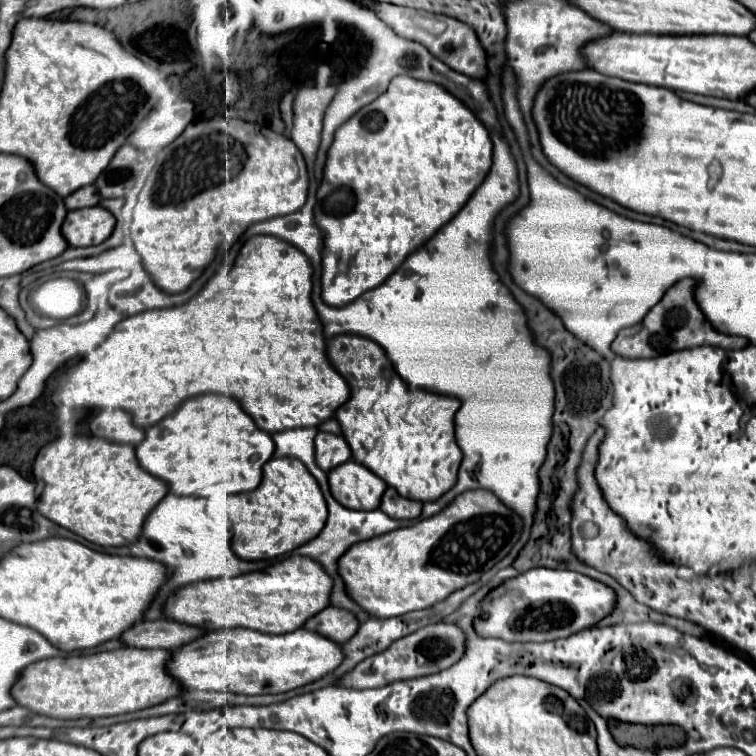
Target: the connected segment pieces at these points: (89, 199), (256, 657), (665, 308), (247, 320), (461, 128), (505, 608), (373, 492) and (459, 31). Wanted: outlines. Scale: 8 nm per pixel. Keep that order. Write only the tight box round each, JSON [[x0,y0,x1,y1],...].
[[64,186,100,210],[168,628,344,694],[612,278,748,358],[54,236,350,432],[314,76,492,306],[474,568,614,642],[328,460,388,510],[376,2,488,80]]

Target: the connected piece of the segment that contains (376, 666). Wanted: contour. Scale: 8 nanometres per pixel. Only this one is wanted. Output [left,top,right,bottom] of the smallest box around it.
[338,622,466,688]

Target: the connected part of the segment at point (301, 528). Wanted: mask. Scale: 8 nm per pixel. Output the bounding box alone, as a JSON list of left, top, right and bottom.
[230,458,328,560]

